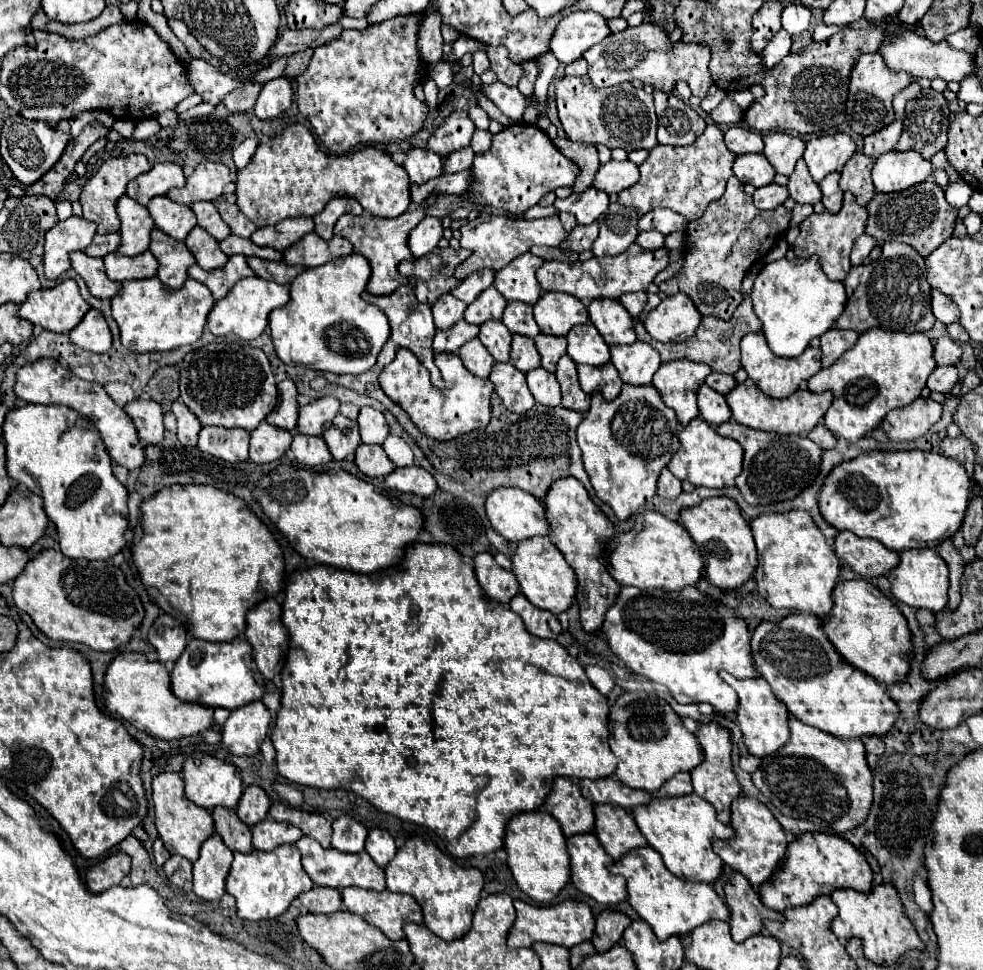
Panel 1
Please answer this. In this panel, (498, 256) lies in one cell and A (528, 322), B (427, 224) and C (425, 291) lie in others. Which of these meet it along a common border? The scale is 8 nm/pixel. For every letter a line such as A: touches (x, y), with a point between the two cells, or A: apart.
A: apart
B: apart
C: touches (462, 261)

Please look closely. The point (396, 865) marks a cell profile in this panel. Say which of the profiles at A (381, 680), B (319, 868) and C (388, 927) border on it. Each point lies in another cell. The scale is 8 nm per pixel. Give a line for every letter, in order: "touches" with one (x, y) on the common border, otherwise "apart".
A: touches (453, 858)
B: touches (384, 879)
C: touches (408, 894)

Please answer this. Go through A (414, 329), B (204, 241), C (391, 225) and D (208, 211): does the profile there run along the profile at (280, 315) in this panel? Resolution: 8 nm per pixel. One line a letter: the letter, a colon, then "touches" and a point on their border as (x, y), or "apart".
A: touches (379, 309)
B: apart
C: touches (368, 264)
D: apart

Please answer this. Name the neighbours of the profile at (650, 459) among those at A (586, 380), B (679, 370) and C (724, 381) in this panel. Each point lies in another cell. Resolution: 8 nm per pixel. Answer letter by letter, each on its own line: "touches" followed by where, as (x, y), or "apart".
A: touches (604, 397)
B: touches (665, 404)
C: apart

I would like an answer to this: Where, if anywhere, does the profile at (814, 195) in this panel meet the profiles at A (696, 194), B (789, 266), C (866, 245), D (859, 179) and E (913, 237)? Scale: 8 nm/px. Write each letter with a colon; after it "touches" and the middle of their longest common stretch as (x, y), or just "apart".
A: apart
B: apart
C: apart
D: apart
E: apart

